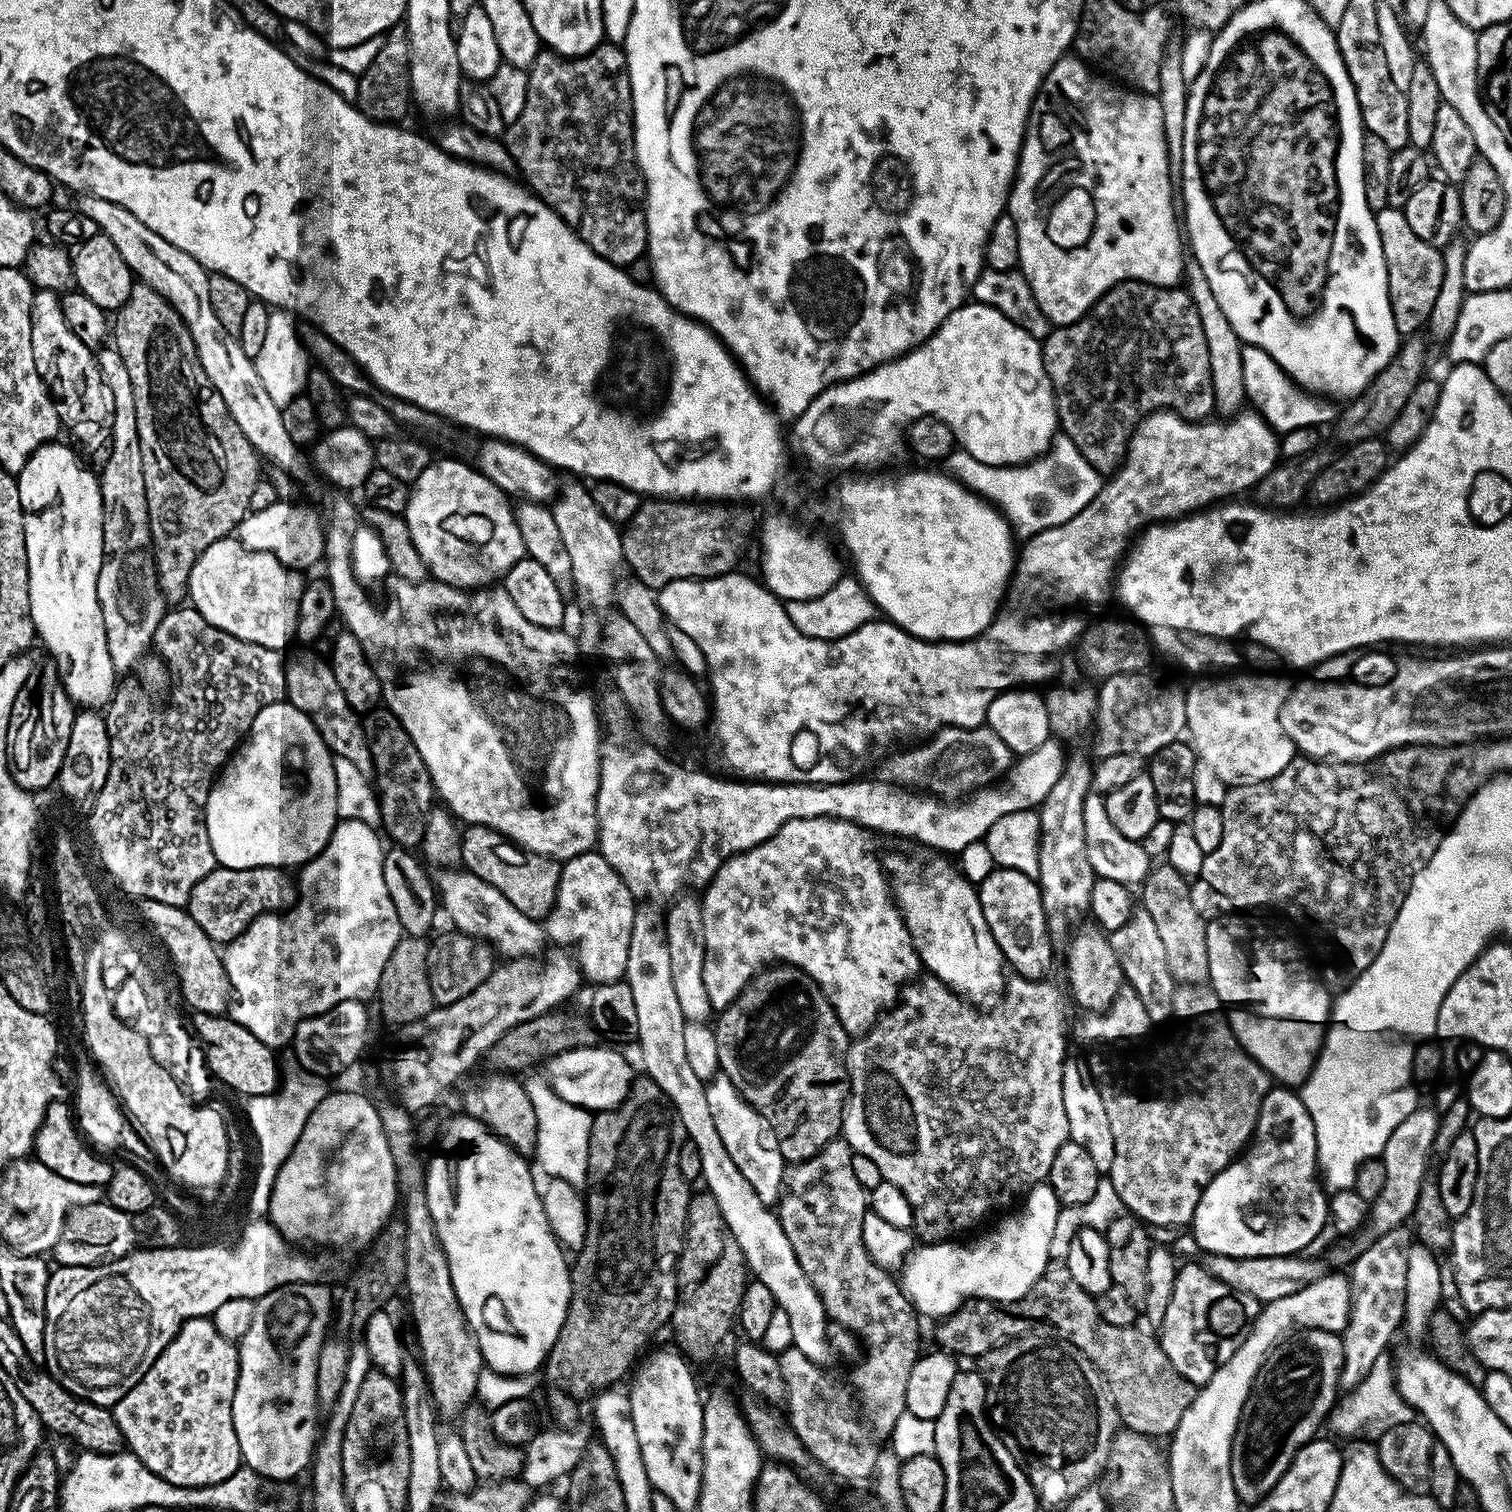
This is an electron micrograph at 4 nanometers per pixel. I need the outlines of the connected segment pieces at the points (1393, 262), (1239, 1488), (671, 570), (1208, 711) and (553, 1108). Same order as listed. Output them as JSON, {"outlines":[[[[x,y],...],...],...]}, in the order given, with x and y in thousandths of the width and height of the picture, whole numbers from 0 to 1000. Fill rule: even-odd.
{"outlines":[[[[917,137],[910,141],[911,157],[914,157],[914,168],[917,173],[918,182],[918,196],[921,200],[921,207],[923,218],[929,221],[932,219],[931,211],[934,209],[934,204],[946,204],[950,198],[951,192],[955,183],[955,171],[953,165],[946,163],[946,160],[940,160],[935,152],[933,152],[933,147],[930,147],[928,140]]],[[[871,878],[853,883],[836,900],[815,952],[815,979],[821,995],[833,995],[849,977],[858,959],[871,952],[870,946],[885,929],[888,903],[888,886]]],[[[429,329],[425,331],[422,337],[422,340],[419,341],[416,347],[412,347],[410,358],[411,358],[411,364],[413,364],[413,374],[417,376],[417,380],[421,384],[424,384],[427,388],[438,390],[442,386],[445,386],[449,384],[468,384],[471,381],[479,381],[481,378],[485,378],[487,375],[487,373],[489,370],[489,367],[495,362],[495,359],[498,359],[499,353],[501,349],[501,344],[497,342],[497,339],[495,335],[490,335],[487,332],[456,332],[454,331],[448,331],[446,329]]],[[[825,444],[823,447],[807,446],[805,450],[794,450],[786,458],[784,458],[784,487],[791,497],[793,505],[800,507],[808,517],[812,520],[829,519],[835,516],[841,516],[853,504],[858,502],[858,498],[856,491],[848,483],[847,473],[853,457],[847,447],[830,447]]],[[[362,714],[349,715],[351,729],[353,729],[354,740],[354,761],[353,767],[364,780],[373,780],[374,782],[384,784],[387,782],[389,776],[389,759],[392,736],[382,731],[373,728],[362,717]]]]}

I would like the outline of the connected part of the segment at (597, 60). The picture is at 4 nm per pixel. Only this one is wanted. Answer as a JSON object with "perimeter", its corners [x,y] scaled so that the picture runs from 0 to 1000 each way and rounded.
{"perimeter":[[[397,28],[389,36],[379,38],[370,37],[364,33],[358,33],[356,38],[353,38],[351,45],[349,46],[349,49],[348,70],[345,70],[345,75],[343,75],[343,78],[340,78],[340,81],[334,84],[332,91],[337,104],[340,104],[342,114],[345,117],[347,116],[346,121],[359,135],[364,136],[364,139],[366,139],[366,142],[369,142],[369,144],[372,144],[372,147],[374,147],[378,153],[385,157],[385,160],[388,160],[388,163],[393,165],[393,168],[401,171],[401,173],[415,176],[420,171],[425,170],[429,166],[429,139],[426,117],[423,116],[423,110],[421,106],[419,83],[418,83],[418,58],[412,31],[409,29]]]}

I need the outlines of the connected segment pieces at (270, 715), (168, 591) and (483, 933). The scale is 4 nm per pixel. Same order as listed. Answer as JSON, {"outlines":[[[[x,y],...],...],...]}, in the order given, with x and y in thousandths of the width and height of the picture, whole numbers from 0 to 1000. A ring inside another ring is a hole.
{"outlines":[[[[190,464],[179,466],[171,470],[171,475],[168,475],[167,482],[159,494],[151,500],[138,524],[135,534],[136,552],[139,554],[144,572],[155,575],[193,575],[193,573],[195,575],[207,569],[214,562],[224,544],[220,502],[208,478],[200,470]]],[[[97,187],[88,187],[85,199],[76,207],[75,209],[75,229],[77,234],[81,237],[84,246],[86,247],[86,255],[89,255],[89,274],[91,276],[91,292],[94,295],[94,306],[95,306],[95,318],[97,319],[97,329],[98,330],[99,339],[103,340],[105,337],[109,341],[109,344],[101,347],[101,362],[103,366],[103,377],[105,380],[106,388],[108,390],[109,397],[112,399],[119,399],[124,396],[126,378],[128,375],[128,372],[133,368],[134,365],[142,360],[142,358],[155,353],[156,349],[161,345],[161,342],[165,338],[165,329],[168,327],[168,321],[173,316],[173,310],[172,312],[173,302],[170,301],[168,295],[163,291],[163,288],[157,283],[157,280],[152,275],[149,267],[147,265],[147,261],[136,250],[136,245],[134,245],[132,237],[130,236],[130,229],[124,220],[124,216],[122,215],[122,212],[115,205],[115,202],[108,194],[104,193]]],[[[295,574],[287,579],[288,591],[292,603],[299,608],[298,613],[317,622],[322,622],[331,633],[354,633],[361,627],[361,617],[358,609],[348,607],[343,599],[337,599],[327,586],[319,583],[313,577]],[[355,630],[355,631],[354,631]]]]}

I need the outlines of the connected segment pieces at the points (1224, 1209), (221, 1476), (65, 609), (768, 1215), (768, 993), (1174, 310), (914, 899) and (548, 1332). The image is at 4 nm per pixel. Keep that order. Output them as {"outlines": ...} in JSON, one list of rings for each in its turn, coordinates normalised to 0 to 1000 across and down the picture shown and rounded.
{"outlines":[[[[843,718],[839,720],[836,725],[835,731],[833,734],[833,739],[831,743],[831,749],[829,751],[828,756],[825,758],[822,766],[818,766],[815,769],[811,771],[803,780],[798,784],[792,798],[790,800],[790,806],[787,810],[788,817],[791,819],[794,827],[798,828],[800,831],[813,831],[815,833],[832,832],[833,831],[849,830],[856,831],[862,829],[862,825],[865,825],[870,820],[870,817],[875,813],[876,810],[880,807],[880,794],[872,780],[871,771],[871,751],[869,750],[868,740],[866,739],[866,735],[864,734],[863,730],[860,728],[859,724],[854,720],[846,720]]],[[[138,871],[124,873],[98,908],[78,928],[73,929],[84,960],[90,962],[94,970],[115,983],[138,983],[152,978],[160,970],[157,948],[155,948],[153,937],[158,905],[158,891],[147,885]]],[[[40,292],[29,294],[22,300],[17,308],[11,315],[12,321],[12,329],[16,338],[16,359],[15,360],[15,370],[19,373],[17,378],[17,399],[20,401],[21,411],[24,415],[24,420],[26,425],[29,425],[31,433],[37,440],[40,446],[40,453],[44,456],[44,459],[48,462],[48,466],[56,470],[66,470],[74,462],[78,454],[78,445],[75,438],[73,435],[73,427],[70,427],[70,414],[67,411],[67,401],[65,401],[65,377],[67,377],[67,369],[69,368],[69,359],[67,358],[67,348],[69,347],[69,333],[66,326],[66,319],[63,312],[60,312],[44,294]]],[[[421,600],[419,610],[417,615],[417,628],[414,634],[413,647],[419,657],[419,665],[422,668],[422,684],[423,701],[426,703],[425,708],[443,726],[448,739],[451,739],[452,751],[462,758],[462,764],[464,765],[464,783],[467,788],[475,795],[475,800],[492,830],[492,835],[497,843],[504,848],[504,851],[512,856],[513,864],[520,866],[522,872],[524,891],[527,892],[533,898],[541,903],[547,903],[552,895],[548,889],[546,878],[548,870],[544,864],[544,858],[538,853],[533,840],[528,837],[525,824],[517,813],[516,805],[509,797],[499,790],[499,784],[491,779],[491,774],[485,771],[485,766],[480,761],[478,752],[472,745],[472,739],[470,737],[470,731],[467,729],[466,715],[459,710],[456,702],[454,700],[454,688],[451,665],[448,665],[448,657],[446,655],[446,646],[443,644],[443,628],[439,620],[439,612],[437,604],[430,601]]],[[[509,639],[500,644],[497,649],[485,660],[482,667],[473,673],[476,709],[485,716],[488,724],[509,745],[513,759],[521,770],[538,766],[558,745],[558,729],[561,728],[561,691],[562,686],[550,663],[529,640]]],[[[744,185],[743,188],[737,188],[731,196],[728,196],[722,202],[722,205],[719,209],[716,209],[715,212],[711,212],[709,214],[696,216],[690,223],[690,225],[689,243],[693,249],[693,252],[696,254],[696,260],[698,264],[698,277],[700,285],[706,288],[708,292],[710,292],[716,303],[718,303],[718,306],[721,306],[721,308],[724,308],[724,311],[726,311],[728,313],[735,313],[741,309],[746,299],[746,293],[750,287],[751,281],[762,272],[771,271],[778,272],[782,278],[789,279],[796,279],[802,274],[804,267],[800,250],[800,234],[798,229],[798,221],[795,221],[795,213],[792,210],[791,203],[789,202],[788,198],[782,190],[767,190],[765,188],[756,188],[755,185]]],[[[593,563],[584,567],[583,573],[589,580],[589,592],[603,619],[603,624],[608,632],[609,638],[616,645],[620,646],[626,653],[646,665],[653,665],[651,664],[653,661],[658,662],[665,653],[665,636],[660,623],[657,623],[657,618],[655,618],[655,612],[652,612],[648,591],[644,585],[638,581],[632,573],[626,574],[624,571],[614,571],[608,577],[607,569],[601,566],[595,566]]],[[[302,737],[302,741],[296,743],[294,752],[291,754],[291,760],[288,765],[282,770],[282,792],[284,795],[284,803],[287,806],[287,811],[290,813],[290,819],[292,821],[292,827],[295,827],[295,835],[298,835],[298,845],[300,845],[300,856],[303,856],[303,861],[308,869],[308,874],[313,882],[317,891],[317,895],[322,904],[326,905],[333,910],[349,910],[354,908],[354,905],[362,900],[364,893],[374,874],[374,869],[378,858],[378,842],[376,834],[373,834],[374,826],[365,815],[361,803],[359,802],[358,786],[352,781],[352,775],[349,773],[350,768],[341,762],[333,754],[330,754],[319,742],[312,741],[310,738]]]]}

